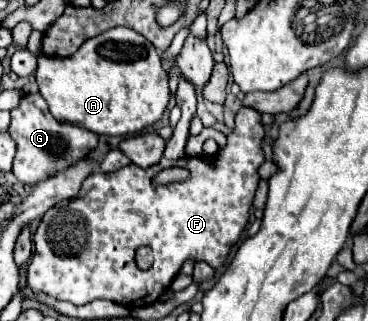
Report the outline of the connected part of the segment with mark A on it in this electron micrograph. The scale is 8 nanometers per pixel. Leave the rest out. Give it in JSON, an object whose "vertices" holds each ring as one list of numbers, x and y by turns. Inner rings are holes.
{"vertices":[[121,26,89,38,73,56,39,58,37,84,55,120,107,136,141,132,161,118,169,102,159,52,143,36]]}

